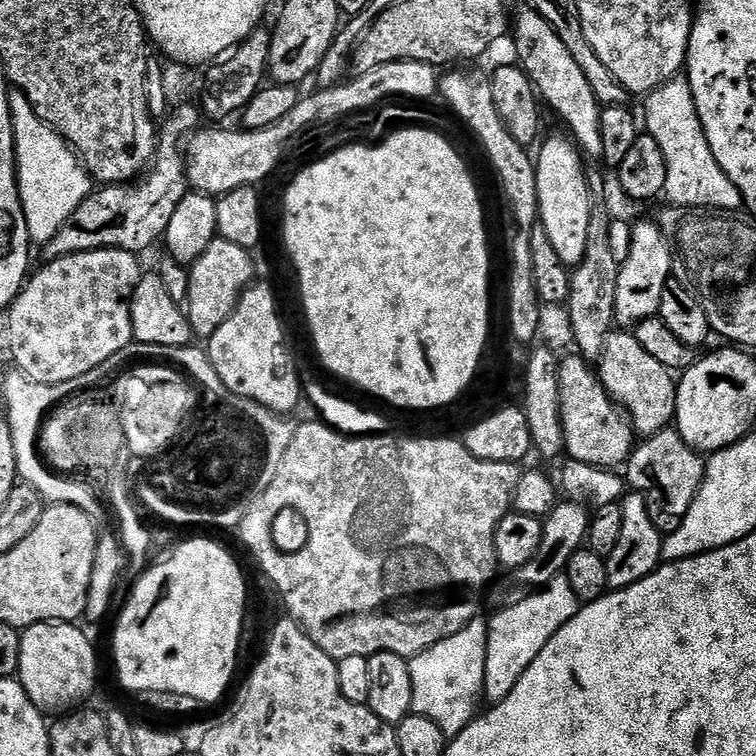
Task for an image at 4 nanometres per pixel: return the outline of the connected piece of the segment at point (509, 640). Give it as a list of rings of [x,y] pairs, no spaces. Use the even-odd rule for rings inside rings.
[[[561,574],[551,580],[544,588],[534,593],[530,598],[518,602],[509,608],[501,608],[496,617],[488,620],[488,645],[486,646],[486,678],[484,679],[483,699],[489,705],[504,700],[510,690],[526,674],[530,662],[542,654],[542,646],[570,622],[580,611],[580,599],[570,590],[567,575]]]

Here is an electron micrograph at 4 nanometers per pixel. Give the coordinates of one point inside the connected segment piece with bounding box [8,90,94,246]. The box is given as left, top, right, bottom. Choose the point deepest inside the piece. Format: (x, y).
(53, 182)

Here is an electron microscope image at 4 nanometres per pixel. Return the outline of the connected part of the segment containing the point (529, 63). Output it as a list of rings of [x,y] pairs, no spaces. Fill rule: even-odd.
[[[531,6],[515,9],[510,20],[510,40],[516,43],[516,56],[519,67],[530,78],[537,93],[545,105],[552,107],[552,112],[569,128],[571,139],[585,157],[588,156],[594,162],[602,161],[602,122],[600,113],[602,106],[590,87],[590,81],[586,74],[582,74],[581,68],[566,50],[566,42],[558,38],[554,26],[538,14],[538,10]]]

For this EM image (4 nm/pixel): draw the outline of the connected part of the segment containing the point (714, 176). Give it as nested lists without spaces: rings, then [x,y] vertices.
[[[681,74],[667,80],[643,97],[642,104],[643,127],[647,135],[652,136],[658,146],[662,146],[662,155],[666,157],[666,186],[663,199],[678,208],[703,208],[721,214],[735,213],[736,207],[739,209],[742,204],[740,192],[734,182],[730,182],[722,166],[718,166],[710,150],[710,142],[706,142],[706,134],[698,118],[698,106],[694,102],[687,75]]]

